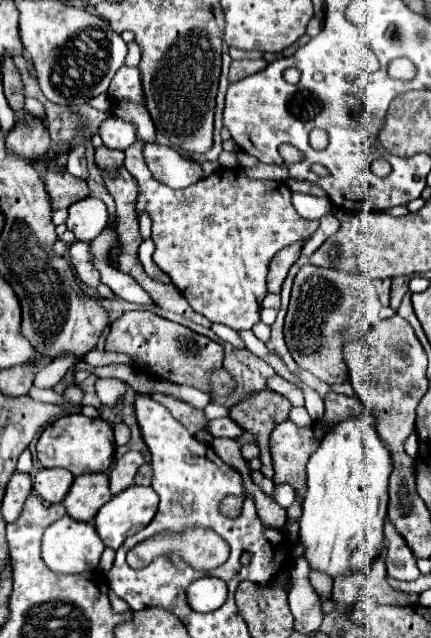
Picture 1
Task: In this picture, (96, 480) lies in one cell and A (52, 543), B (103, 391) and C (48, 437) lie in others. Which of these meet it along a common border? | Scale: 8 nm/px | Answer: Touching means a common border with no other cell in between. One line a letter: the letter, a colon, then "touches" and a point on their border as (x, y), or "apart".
A: touches (78, 520)
B: apart
C: touches (89, 472)

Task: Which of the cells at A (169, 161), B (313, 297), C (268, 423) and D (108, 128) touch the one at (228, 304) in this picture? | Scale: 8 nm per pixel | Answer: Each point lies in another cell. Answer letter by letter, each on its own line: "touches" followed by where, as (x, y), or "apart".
A: touches (159, 180)
B: apart
C: apart
D: touches (130, 145)

